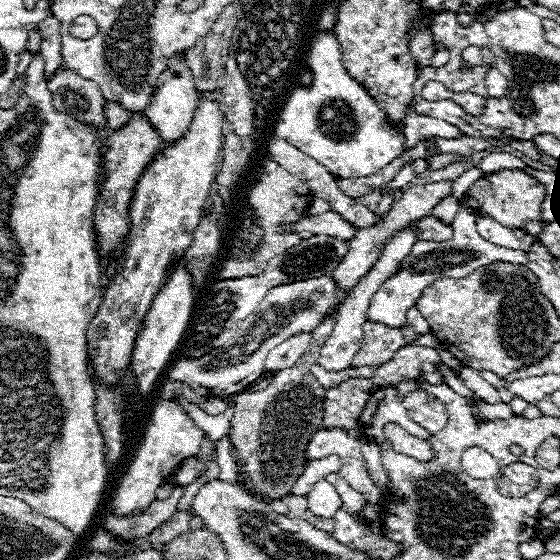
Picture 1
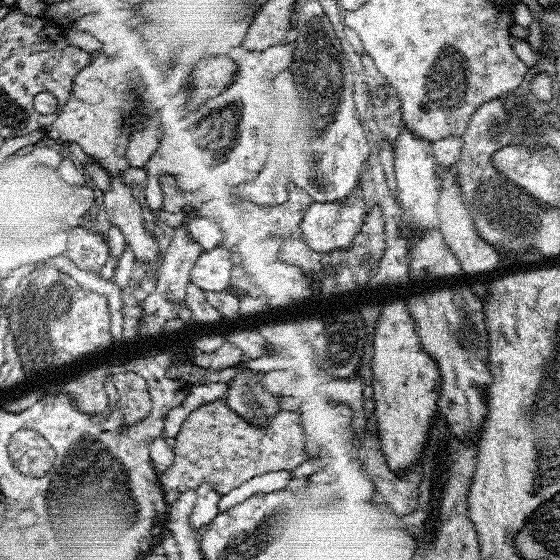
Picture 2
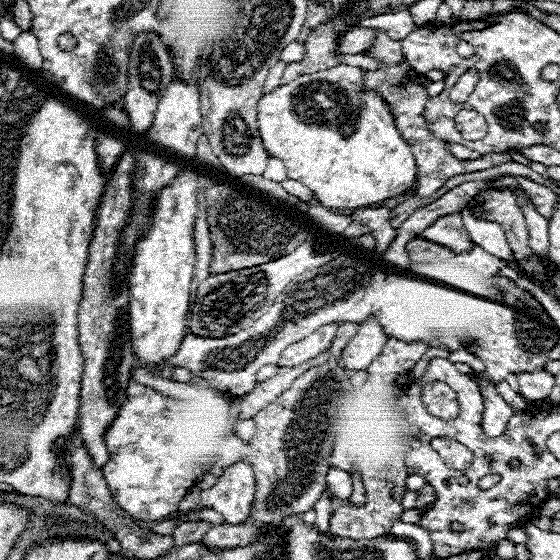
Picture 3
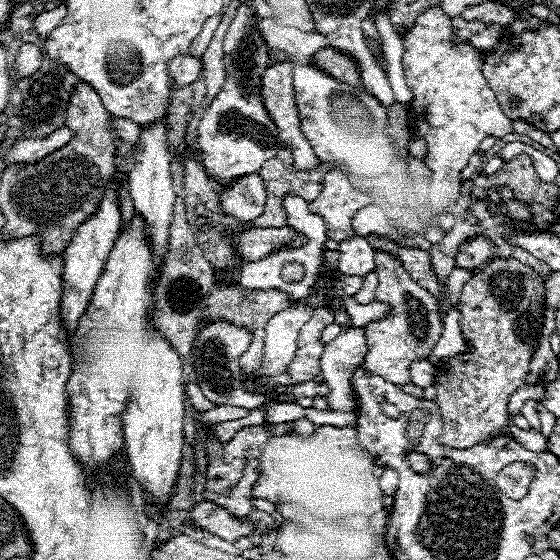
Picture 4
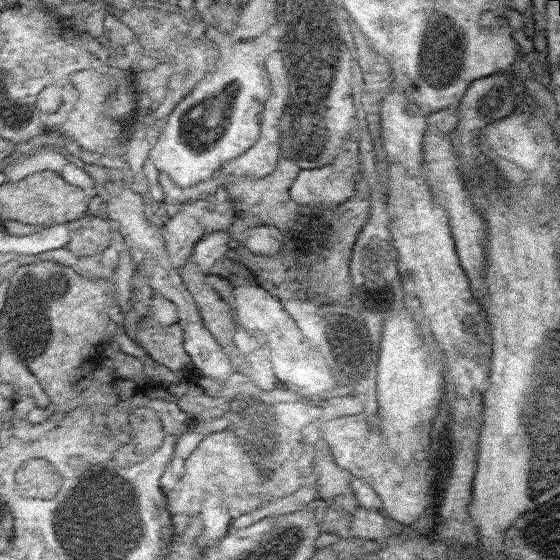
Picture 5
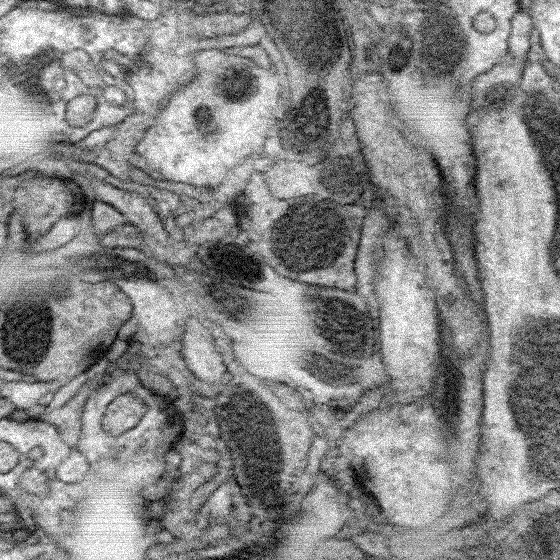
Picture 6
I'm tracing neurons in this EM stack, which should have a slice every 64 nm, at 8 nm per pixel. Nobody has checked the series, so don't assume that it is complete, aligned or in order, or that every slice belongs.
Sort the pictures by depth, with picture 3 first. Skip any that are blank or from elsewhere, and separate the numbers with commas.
3, 6, 1, 5, 2, 4

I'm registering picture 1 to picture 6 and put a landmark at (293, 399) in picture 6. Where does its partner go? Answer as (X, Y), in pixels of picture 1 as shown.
(250, 391)

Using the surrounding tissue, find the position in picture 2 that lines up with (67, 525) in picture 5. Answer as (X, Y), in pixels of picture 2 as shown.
(60, 506)

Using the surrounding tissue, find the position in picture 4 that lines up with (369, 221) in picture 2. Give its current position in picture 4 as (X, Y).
(202, 187)

